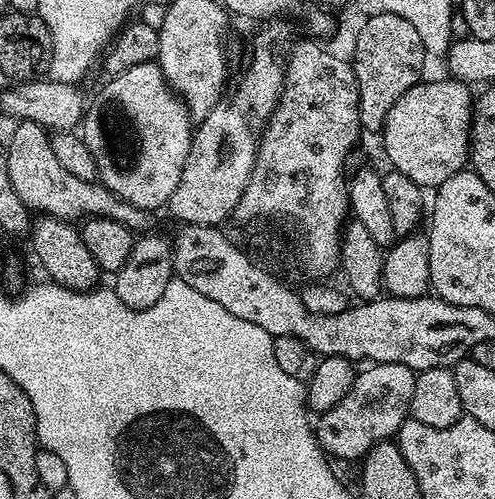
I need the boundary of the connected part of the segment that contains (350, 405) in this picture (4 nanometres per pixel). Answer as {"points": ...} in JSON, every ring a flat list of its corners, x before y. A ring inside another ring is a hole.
{"points":[[396,362,372,363,364,368,367,369,356,375,354,387,344,399,316,421,316,438,324,453,332,459,358,461,375,443,392,439,410,415,416,371]]}

